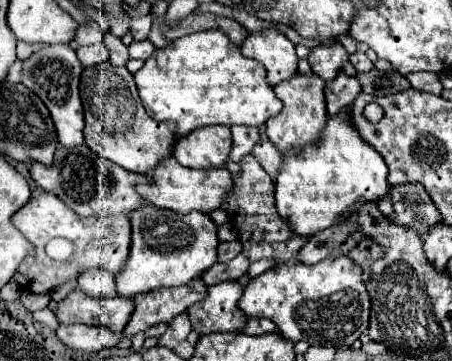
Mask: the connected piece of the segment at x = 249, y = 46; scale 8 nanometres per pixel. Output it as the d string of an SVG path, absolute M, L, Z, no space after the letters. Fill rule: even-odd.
M274 29L248 35L240 51L266 67L266 81L270 85L286 81L294 77L294 73L298 73L298 57L294 43Z

